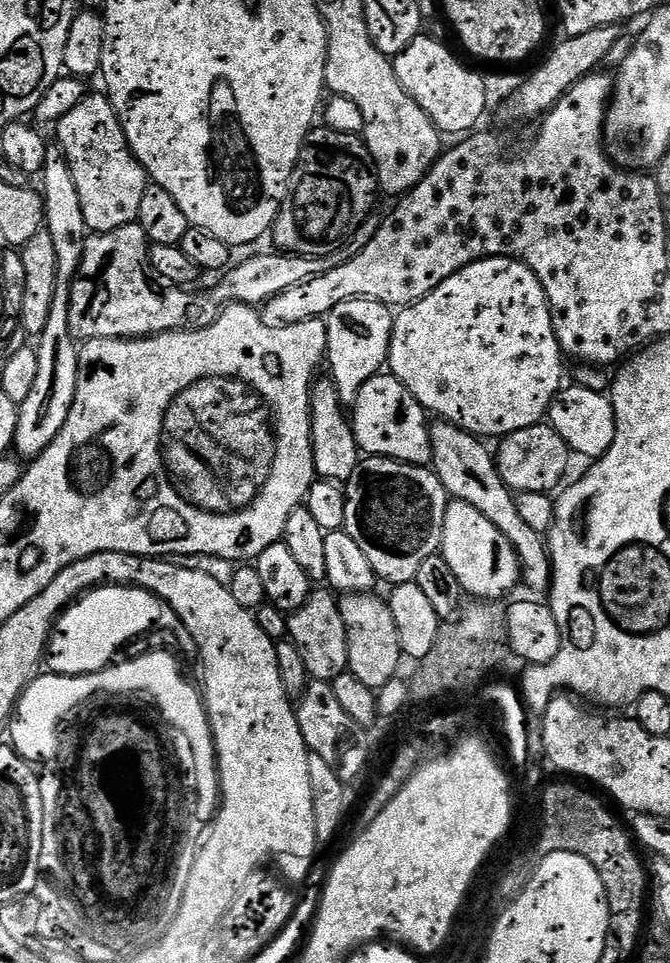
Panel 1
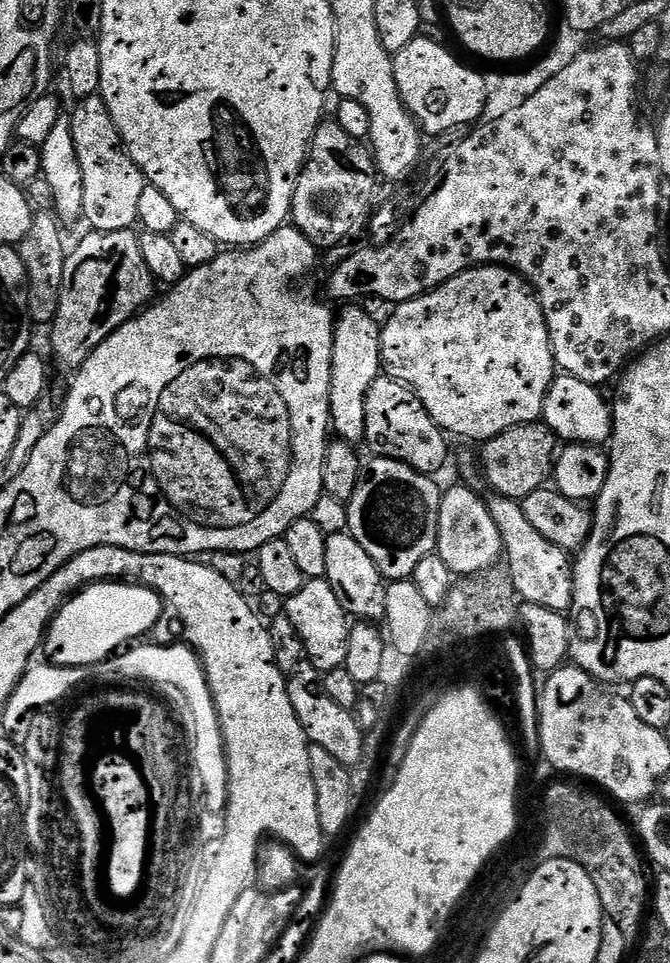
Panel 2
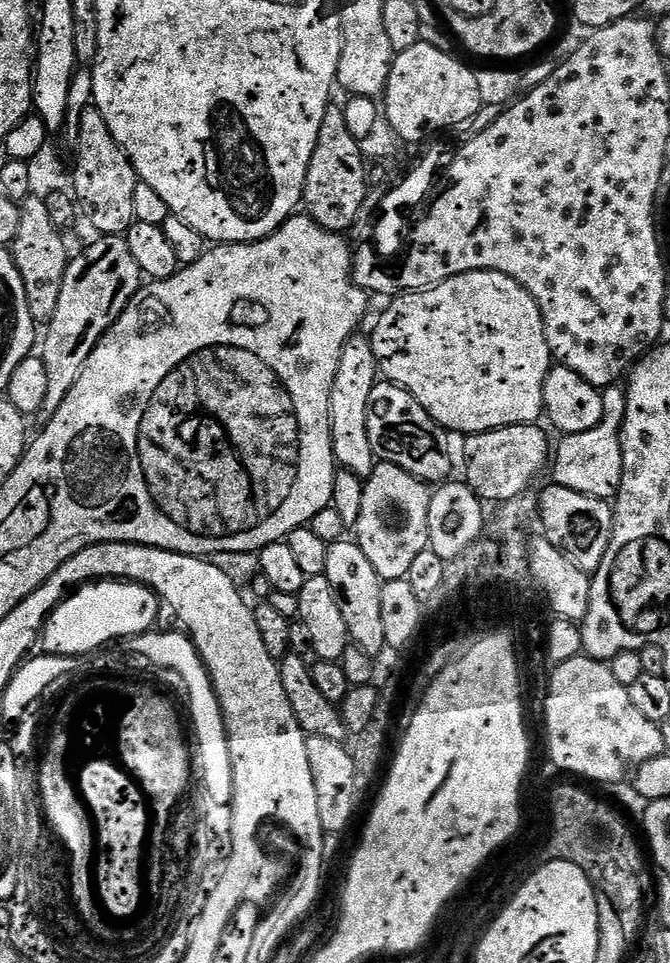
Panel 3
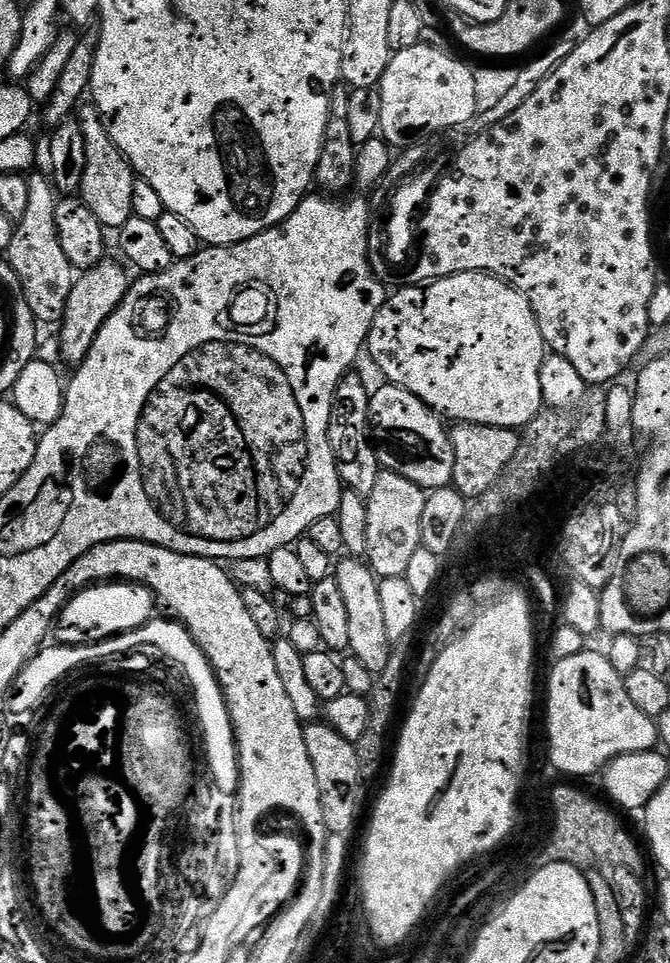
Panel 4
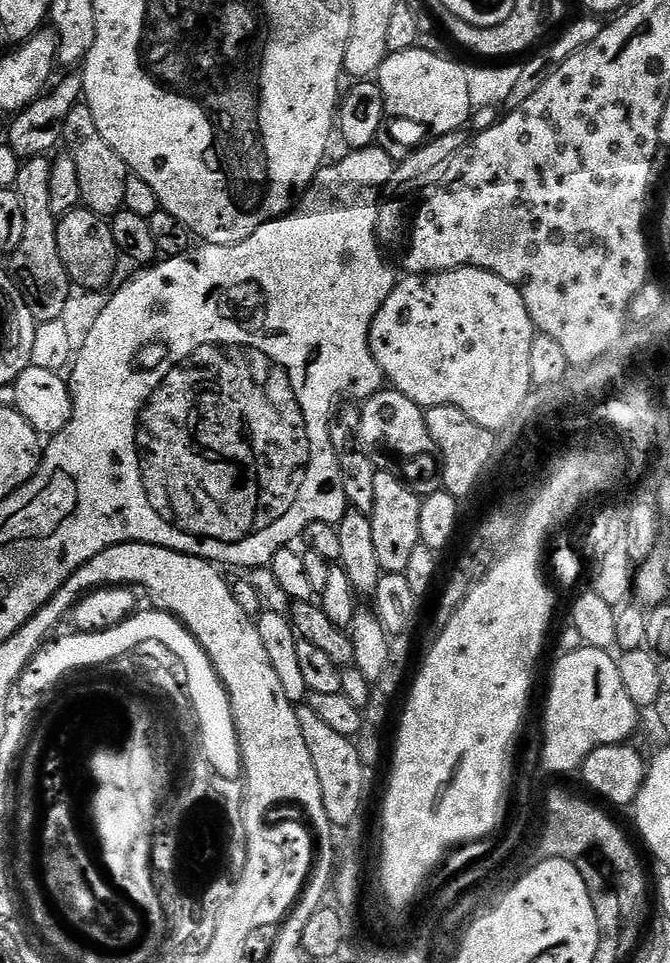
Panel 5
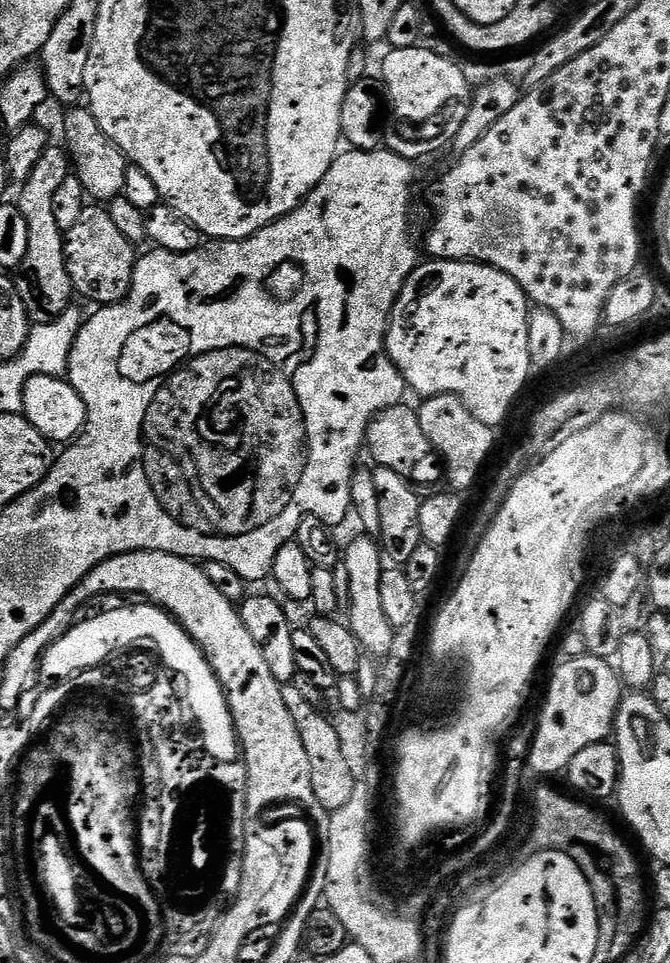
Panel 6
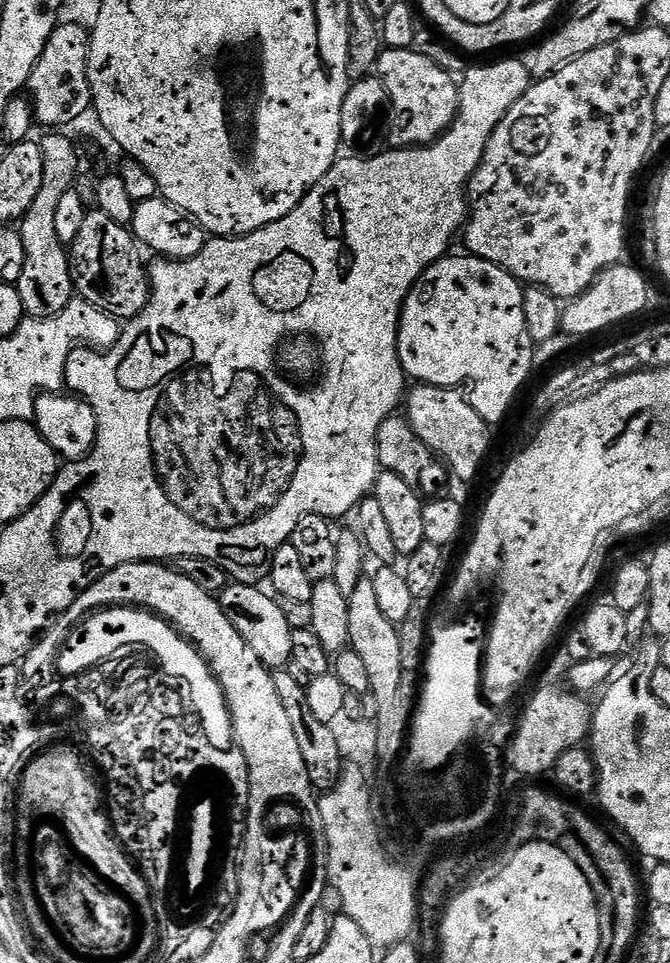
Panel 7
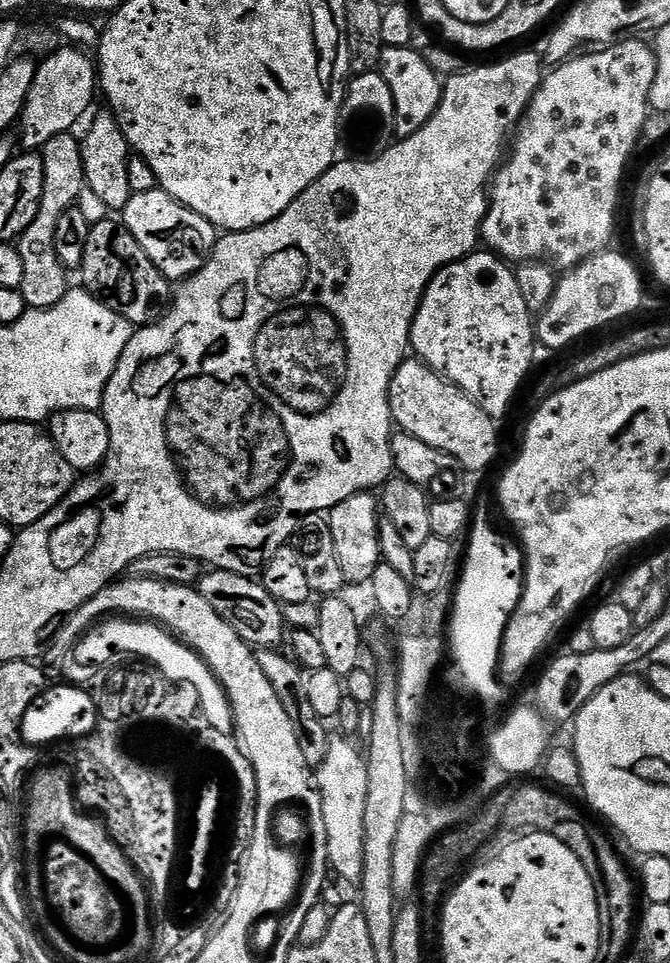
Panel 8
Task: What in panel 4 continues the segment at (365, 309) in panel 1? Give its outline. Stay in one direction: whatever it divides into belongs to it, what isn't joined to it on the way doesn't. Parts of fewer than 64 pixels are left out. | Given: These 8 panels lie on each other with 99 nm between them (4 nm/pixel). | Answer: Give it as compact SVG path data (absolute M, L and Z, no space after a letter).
M349 374L341 380L332 396L332 413L328 423L330 450L336 459L336 469L340 475L340 483L347 491L356 492L359 496L368 497L374 490L374 482L378 482L378 474L382 464L376 457L377 449L370 435L368 422L368 398L370 388L367 388L356 374Z

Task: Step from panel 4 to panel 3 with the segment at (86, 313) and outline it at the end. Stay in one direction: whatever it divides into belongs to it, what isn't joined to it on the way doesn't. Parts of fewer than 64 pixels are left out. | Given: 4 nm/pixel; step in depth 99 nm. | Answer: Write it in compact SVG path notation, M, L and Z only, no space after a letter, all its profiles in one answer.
M101 235L85 252L67 261L62 278L62 294L54 318L46 325L42 336L42 359L46 366L46 402L42 402L38 416L47 422L58 414L70 386L84 369L86 358L96 344L114 326L114 322L131 304L134 294L142 287L138 262L130 255L130 246L123 235Z

